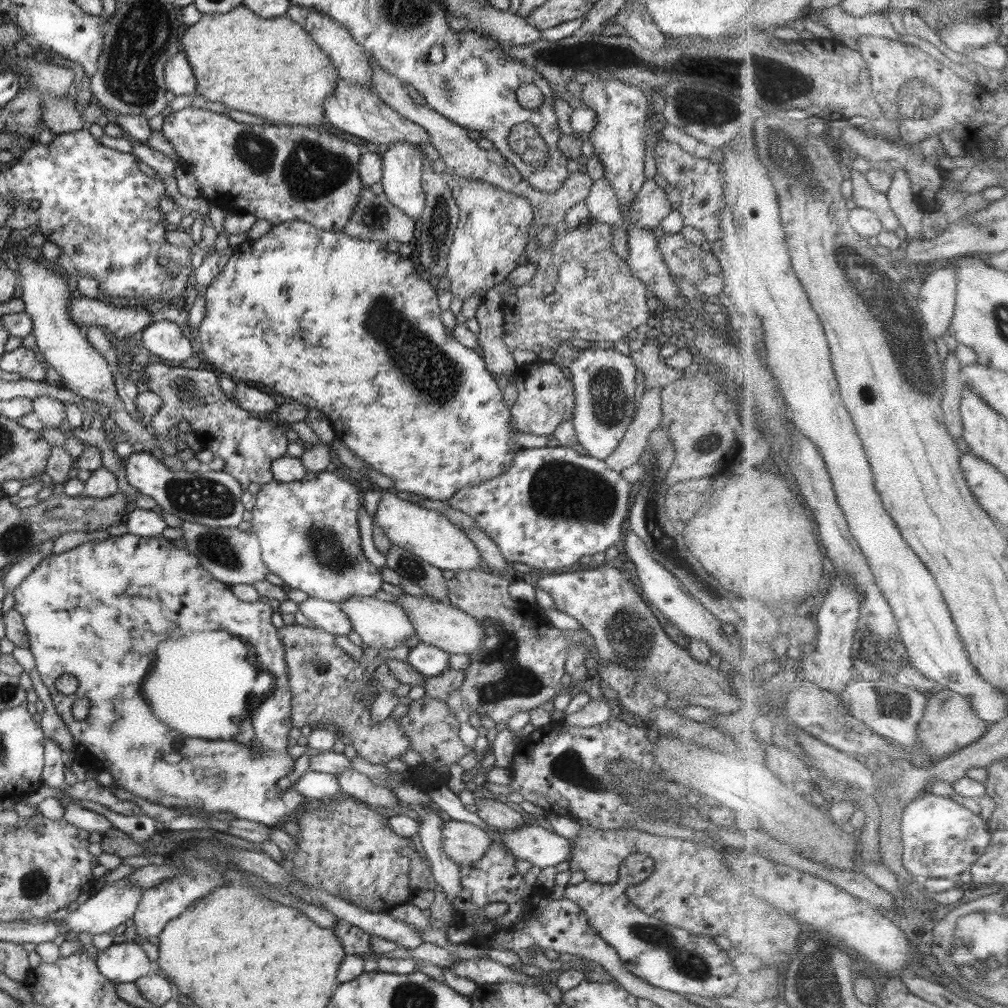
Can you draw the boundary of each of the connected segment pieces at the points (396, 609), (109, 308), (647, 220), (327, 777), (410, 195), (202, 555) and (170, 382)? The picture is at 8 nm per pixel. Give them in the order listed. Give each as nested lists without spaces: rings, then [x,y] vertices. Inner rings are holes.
[[[354,596],[350,600],[344,600],[339,606],[344,611],[344,615],[350,619],[353,631],[359,634],[362,643],[370,648],[377,648],[383,652],[400,647],[406,642],[406,638],[416,636],[406,611],[400,605],[396,605],[396,602],[382,602],[375,597]]]
[[[78,294],[68,301],[68,310],[76,326],[99,326],[116,338],[128,339],[156,321],[146,309],[139,308],[137,304],[117,308],[96,298]]]
[[[650,179],[642,184],[624,218],[639,227],[653,229],[661,226],[662,220],[670,211],[670,201],[666,198],[663,182],[659,179]]]
[[[307,770],[292,787],[305,797],[318,798],[318,800],[335,799],[341,796],[336,777],[328,773]]]
[[[394,142],[381,156],[382,186],[387,199],[405,212],[414,222],[420,218],[426,206],[425,192],[422,187],[422,155],[428,150],[408,142]]]
[[[182,521],[179,527],[182,528],[181,537],[187,542],[185,549],[199,559],[200,564],[214,579],[232,587],[238,584],[254,586],[256,582],[266,580],[269,570],[261,559],[259,538],[250,530],[206,526],[190,521]]]
[[[149,363],[136,366],[136,375],[141,389],[157,394],[163,401],[160,410],[149,417],[155,434],[167,436],[172,426],[188,420],[193,434],[204,434],[209,446],[213,446],[218,458],[224,460],[223,471],[231,474],[246,491],[252,482],[260,485],[273,480],[271,464],[286,456],[288,438],[285,425],[278,426],[257,417],[234,403],[218,383],[219,373],[211,367],[198,369],[177,366],[175,363]]]

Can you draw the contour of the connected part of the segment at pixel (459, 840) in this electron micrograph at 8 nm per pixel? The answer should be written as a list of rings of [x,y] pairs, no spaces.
[[[452,819],[443,822],[441,835],[444,852],[459,866],[478,862],[493,841],[479,826]]]

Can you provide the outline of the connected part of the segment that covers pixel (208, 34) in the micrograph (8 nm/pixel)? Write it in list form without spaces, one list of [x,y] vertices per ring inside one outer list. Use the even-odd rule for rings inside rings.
[[[242,4],[226,14],[203,14],[196,24],[185,30],[181,42],[183,53],[196,77],[195,92],[202,98],[220,102],[229,111],[237,110],[258,116],[272,125],[317,128],[324,122],[324,102],[335,89],[337,68],[312,40],[309,32],[290,17],[262,18]]]

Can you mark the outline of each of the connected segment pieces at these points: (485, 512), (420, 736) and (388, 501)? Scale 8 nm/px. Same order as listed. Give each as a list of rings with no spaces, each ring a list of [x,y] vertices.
[[[560,446],[557,447],[541,447],[541,448],[522,448],[515,452],[511,462],[511,467],[508,467],[502,474],[486,479],[485,481],[474,483],[460,489],[452,498],[449,498],[448,503],[458,510],[468,514],[475,520],[475,524],[489,536],[500,549],[504,558],[511,564],[514,562],[522,562],[528,564],[532,568],[544,568],[544,570],[556,570],[556,572],[564,572],[568,570],[568,566],[576,564],[582,556],[594,556],[596,553],[605,552],[608,546],[616,546],[616,542],[622,538],[622,524],[628,516],[628,504],[630,504],[630,484],[625,478],[620,476],[618,471],[608,468],[608,465],[593,456],[588,454],[578,454],[574,449]]]
[[[424,695],[420,699],[412,699],[407,708],[410,710],[406,716],[400,717],[400,725],[402,725],[404,734],[409,738],[409,749],[422,756],[422,763],[413,766],[408,781],[413,782],[417,787],[422,787],[424,784],[423,790],[429,791],[429,789],[440,787],[445,783],[449,777],[450,765],[458,763],[460,758],[474,751],[474,748],[464,746],[460,740],[461,723],[446,701]]]
[[[384,489],[381,492],[373,520],[386,533],[391,544],[410,551],[442,570],[453,570],[454,574],[470,569],[485,568],[480,556],[481,552],[471,538],[468,538],[467,533],[457,525],[452,524],[446,515],[436,511],[436,506],[430,504],[421,506],[391,490]]]

